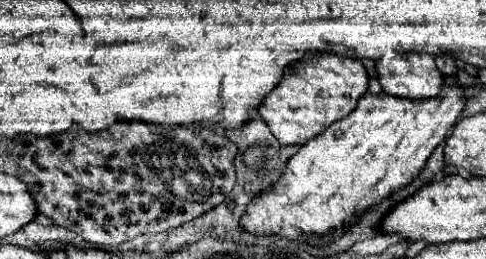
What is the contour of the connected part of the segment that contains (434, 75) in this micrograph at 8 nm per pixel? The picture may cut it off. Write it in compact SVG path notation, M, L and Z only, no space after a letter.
M396 54L390 60L378 60L376 68L384 92L396 98L436 98L444 86L442 72L430 54Z

